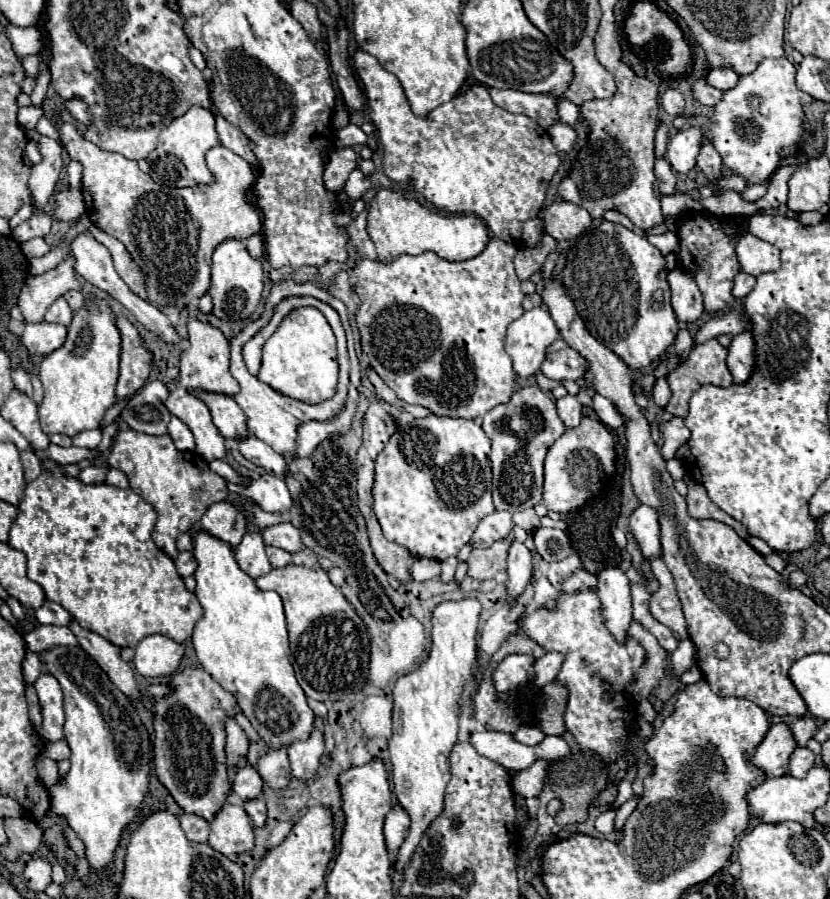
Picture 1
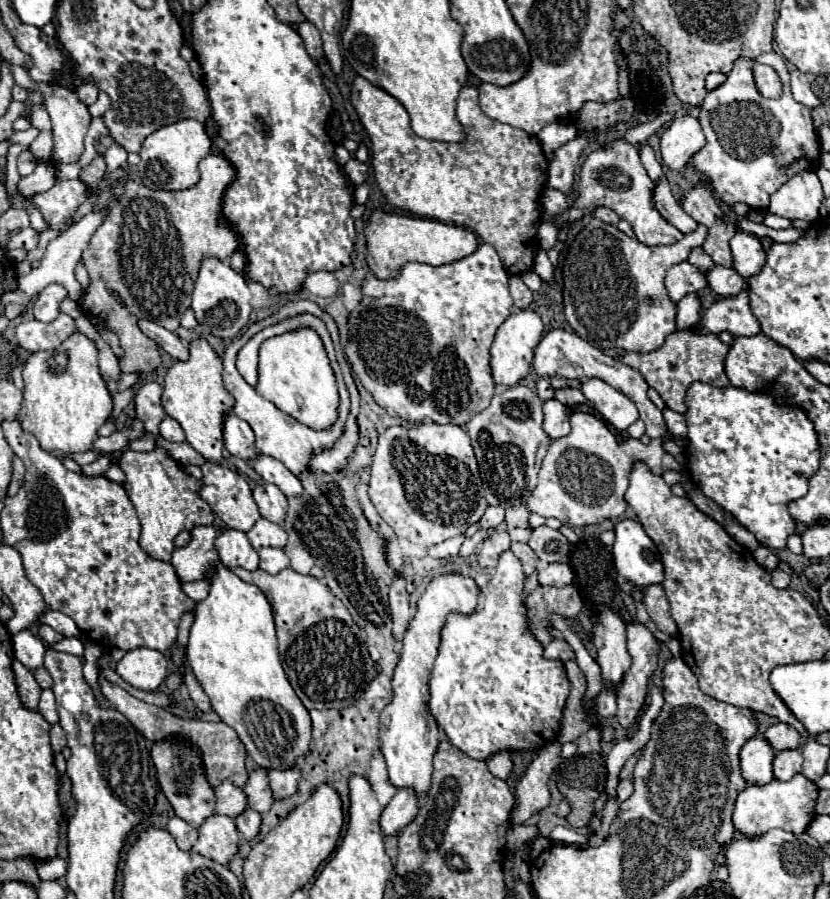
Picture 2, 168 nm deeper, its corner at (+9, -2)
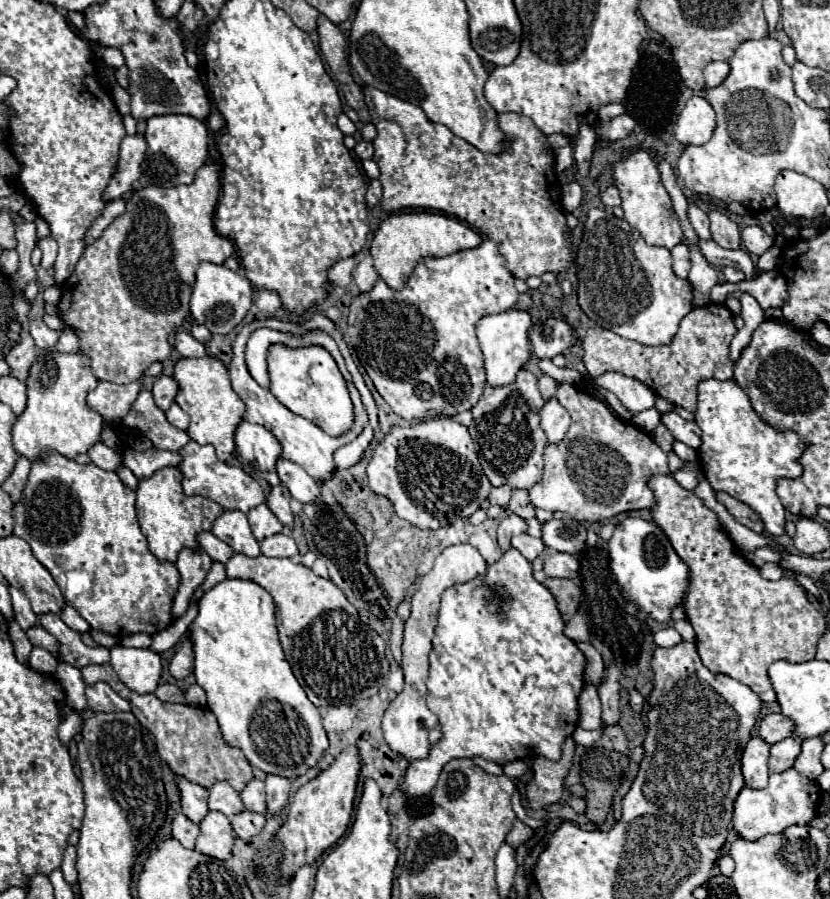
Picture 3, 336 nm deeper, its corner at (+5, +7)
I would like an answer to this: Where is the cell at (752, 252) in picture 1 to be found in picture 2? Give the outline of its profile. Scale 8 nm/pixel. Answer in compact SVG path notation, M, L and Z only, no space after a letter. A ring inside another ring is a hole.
M737 232L731 238L731 250L733 250L733 268L743 278L755 276L765 264L765 250L759 238L753 234Z

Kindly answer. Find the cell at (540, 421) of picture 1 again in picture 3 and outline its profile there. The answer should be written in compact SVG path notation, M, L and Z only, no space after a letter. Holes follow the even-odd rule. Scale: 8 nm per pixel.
M525 369L517 373L517 381L503 387L485 387L483 397L471 409L473 423L469 433L473 437L481 467L493 487L509 485L511 489L531 489L541 481L543 449L547 435L539 425L539 411L543 397L537 387L537 377Z

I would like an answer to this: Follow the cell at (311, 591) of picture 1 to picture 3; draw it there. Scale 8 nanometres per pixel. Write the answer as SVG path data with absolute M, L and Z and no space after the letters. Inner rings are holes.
M233 553L225 569L227 577L251 579L271 593L277 607L279 641L313 705L353 705L379 691L383 677L389 673L385 643L373 629L361 623L357 609L331 579L319 577L291 559L271 559L265 555L247 557Z

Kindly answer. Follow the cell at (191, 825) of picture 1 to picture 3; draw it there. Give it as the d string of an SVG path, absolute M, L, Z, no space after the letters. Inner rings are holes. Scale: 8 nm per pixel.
M179 813L175 819L173 819L173 825L171 825L171 833L173 837L187 849L193 849L195 847L195 839L199 835L199 825L195 825L191 819L187 819L183 813Z

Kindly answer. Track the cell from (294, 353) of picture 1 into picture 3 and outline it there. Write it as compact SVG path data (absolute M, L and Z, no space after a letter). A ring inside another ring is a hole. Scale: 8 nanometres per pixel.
M275 343L269 347L267 355L269 363L269 391L295 415L301 415L321 427L325 433L337 437L351 429L353 425L353 403L349 391L345 387L345 379L339 373L335 359L325 351L325 347L309 345L309 347L285 347Z

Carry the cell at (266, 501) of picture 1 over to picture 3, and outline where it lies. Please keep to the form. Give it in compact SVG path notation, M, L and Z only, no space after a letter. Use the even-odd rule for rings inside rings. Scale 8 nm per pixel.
M275 485L269 491L267 497L267 507L277 515L277 519L285 525L285 527L293 527L293 513L289 509L289 489L285 485Z

